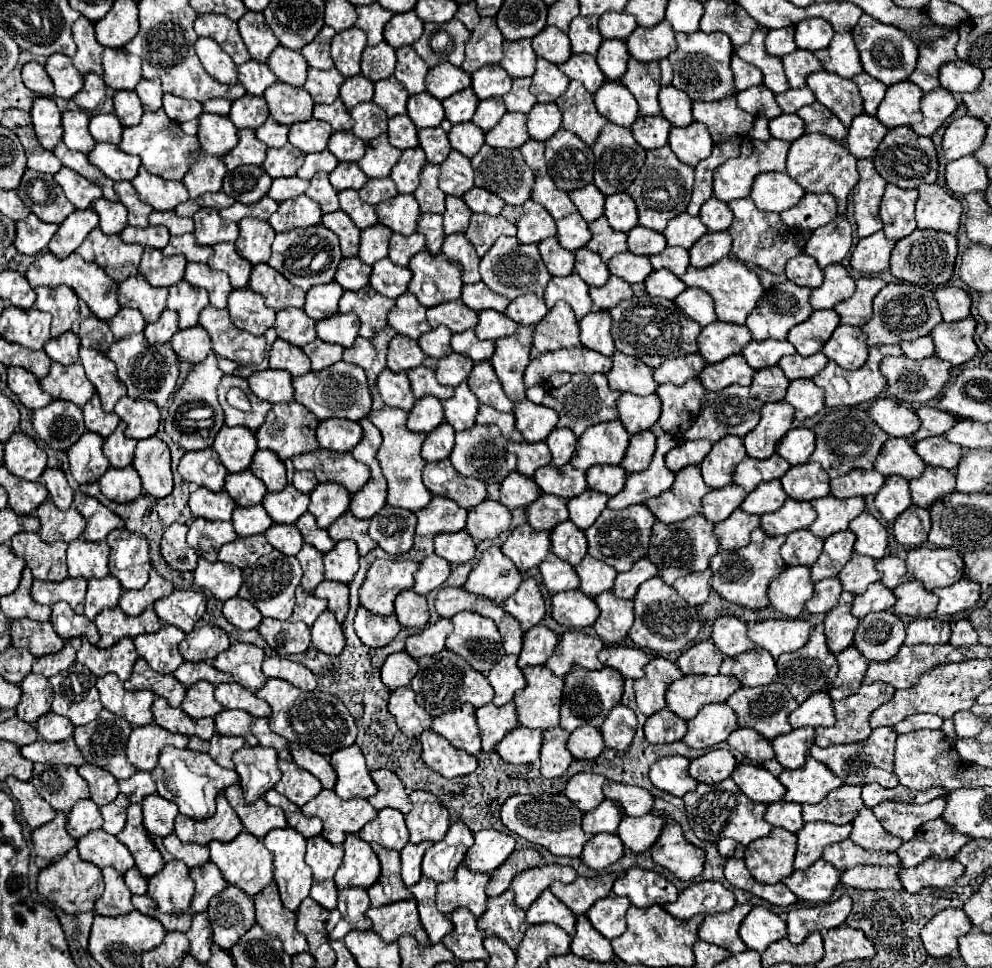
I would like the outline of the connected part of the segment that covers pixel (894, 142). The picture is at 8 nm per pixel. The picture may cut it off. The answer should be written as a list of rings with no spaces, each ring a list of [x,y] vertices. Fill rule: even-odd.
[[[909,126],[891,128],[881,140],[875,154],[875,170],[897,188],[917,188],[919,184],[931,184],[937,178],[937,152],[931,138],[917,136]]]

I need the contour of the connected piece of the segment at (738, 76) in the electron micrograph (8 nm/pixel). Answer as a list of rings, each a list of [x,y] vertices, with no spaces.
[[[733,54],[733,58],[731,58],[731,70],[733,70],[733,80],[735,80],[735,90],[737,90],[737,92],[763,84],[763,74],[761,74],[755,66],[743,62],[743,60],[741,60],[739,56],[735,56],[735,54]]]

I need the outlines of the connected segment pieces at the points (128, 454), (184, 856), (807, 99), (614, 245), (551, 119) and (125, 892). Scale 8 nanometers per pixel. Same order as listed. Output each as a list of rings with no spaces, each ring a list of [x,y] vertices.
[[[119,422],[115,432],[109,438],[105,438],[105,444],[103,444],[103,452],[109,458],[111,466],[115,466],[115,468],[125,468],[133,462],[133,450],[135,450],[137,442],[123,434],[125,428],[127,428],[127,424]]]
[[[169,834],[163,838],[163,846],[165,850],[177,858],[183,860],[189,868],[195,866],[203,866],[205,862],[209,862],[209,848],[201,846],[201,844],[191,844],[191,842],[181,842],[175,834]]]
[[[805,86],[805,88],[797,88],[797,90],[787,90],[783,94],[777,96],[777,104],[781,106],[781,110],[785,114],[795,114],[799,108],[813,104],[815,102],[815,94]]]
[[[601,216],[595,222],[591,222],[589,224],[589,230],[591,230],[593,238],[589,240],[587,248],[593,250],[593,252],[597,252],[605,262],[609,262],[611,256],[627,250],[627,234],[615,232],[609,226],[609,222],[607,222],[605,216]]]
[[[537,102],[533,106],[533,110],[529,112],[527,128],[529,128],[531,138],[541,140],[541,142],[549,140],[549,136],[561,128],[561,110],[553,102],[549,102],[549,104]]]
[[[103,868],[103,880],[105,880],[105,892],[95,904],[95,912],[101,916],[121,916],[129,914],[133,910],[131,904],[131,892],[119,872],[113,868]]]

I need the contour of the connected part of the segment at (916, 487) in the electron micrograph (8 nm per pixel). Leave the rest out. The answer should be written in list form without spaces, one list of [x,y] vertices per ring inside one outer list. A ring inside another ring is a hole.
[[[927,466],[923,476],[909,482],[911,498],[917,506],[931,508],[937,500],[951,494],[955,490],[955,476],[947,468]]]

